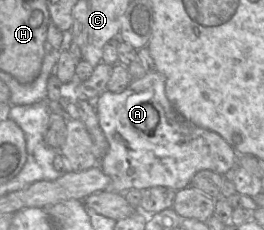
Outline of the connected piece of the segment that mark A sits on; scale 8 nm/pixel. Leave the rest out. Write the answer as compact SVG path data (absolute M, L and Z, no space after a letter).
M157 71L131 81L120 93L105 90L93 104L100 128L108 143L107 152L99 163L104 174L110 178L110 185L104 191L123 194L129 189L144 190L158 186L178 191L189 186L193 175L201 170L223 175L236 167L238 154L220 135L196 126L173 107L166 96L165 78Z

